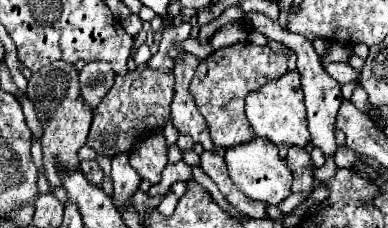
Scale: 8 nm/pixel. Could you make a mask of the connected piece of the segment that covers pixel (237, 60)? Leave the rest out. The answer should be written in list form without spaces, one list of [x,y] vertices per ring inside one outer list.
[[[240,42],[220,48],[218,62],[214,60],[214,56],[208,56],[198,64],[194,80],[190,84],[190,92],[196,100],[200,114],[208,122],[208,130],[216,146],[234,148],[254,138],[254,132],[252,128],[248,128],[248,120],[244,116],[244,98],[250,92],[262,88],[266,82],[284,76],[288,72],[286,64],[288,64],[288,56],[278,54],[268,46],[254,46],[250,42]]]

